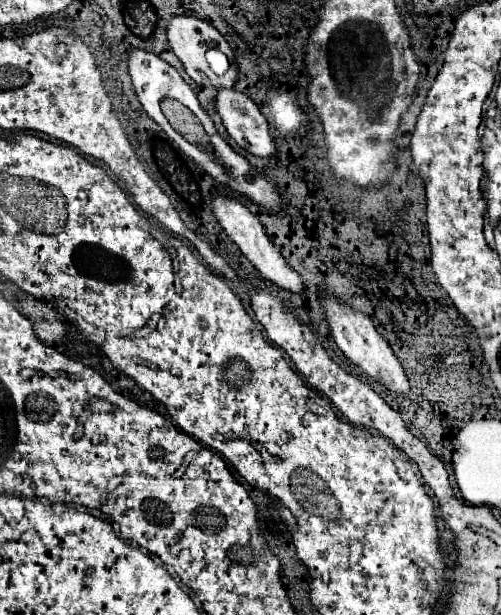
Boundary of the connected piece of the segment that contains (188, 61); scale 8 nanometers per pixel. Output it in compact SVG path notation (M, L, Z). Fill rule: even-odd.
M176 16L176 18L168 24L168 40L170 40L170 48L174 50L174 54L176 54L176 56L180 58L180 62L184 64L186 74L188 74L194 82L198 82L198 84L202 84L202 86L214 86L214 88L234 88L234 84L238 82L238 66L236 66L234 50L232 50L230 44L224 40L224 36L222 36L214 26L210 26L208 22L202 22L202 20L198 20L198 18L190 18L190 16ZM208 48L218 48L218 50L222 50L222 52L228 54L228 58L230 58L230 62L232 62L228 74L216 76L216 74L210 70L210 66L208 66L208 62L206 62L206 58L204 58L204 52L206 52Z

